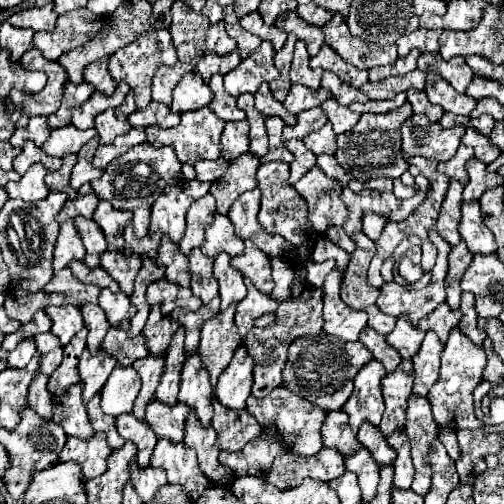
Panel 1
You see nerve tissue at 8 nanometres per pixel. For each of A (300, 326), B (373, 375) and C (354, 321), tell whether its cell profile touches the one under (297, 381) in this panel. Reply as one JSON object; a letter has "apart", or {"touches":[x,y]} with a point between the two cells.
{"A":{"touches":[288,352]},"B":{"touches":[353,382]},"C":{"touches":[338,337]}}

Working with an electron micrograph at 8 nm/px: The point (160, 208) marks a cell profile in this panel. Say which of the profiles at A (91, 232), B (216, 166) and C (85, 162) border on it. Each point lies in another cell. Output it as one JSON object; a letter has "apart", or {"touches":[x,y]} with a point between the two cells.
{"A":"apart","B":{"touches":[203,181]},"C":"apart"}

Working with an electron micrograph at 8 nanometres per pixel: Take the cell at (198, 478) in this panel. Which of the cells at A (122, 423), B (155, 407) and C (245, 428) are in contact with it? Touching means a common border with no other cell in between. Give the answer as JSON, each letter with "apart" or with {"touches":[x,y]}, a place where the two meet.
{"A":{"touches":[152,451]},"B":{"touches":[170,439]},"C":"apart"}

